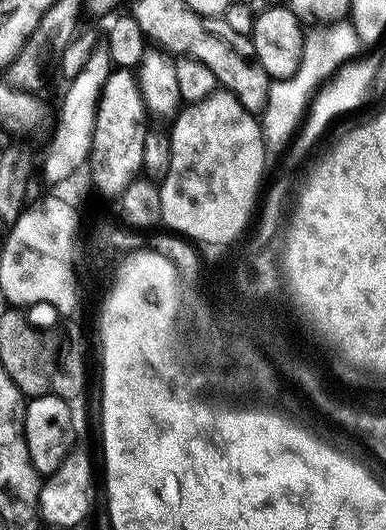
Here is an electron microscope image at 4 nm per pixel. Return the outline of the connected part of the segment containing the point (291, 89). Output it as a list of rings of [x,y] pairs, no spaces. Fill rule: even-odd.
[[[349,20],[315,25],[305,31],[305,36],[304,56],[300,60],[300,68],[296,68],[292,76],[270,83],[266,106],[260,113],[262,136],[267,147],[271,147],[274,142],[285,147],[291,141],[302,125],[308,107],[320,87],[329,82],[343,65],[357,59],[360,54],[358,50],[363,49],[360,36],[356,34],[356,28]]]

